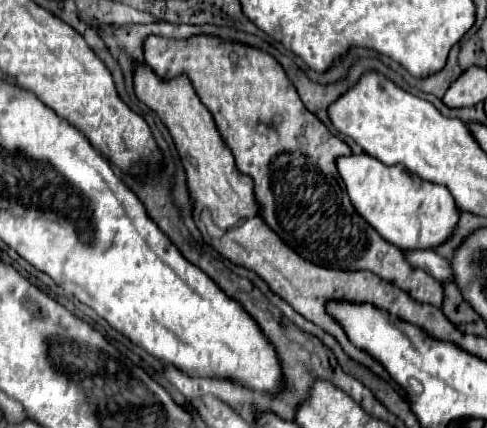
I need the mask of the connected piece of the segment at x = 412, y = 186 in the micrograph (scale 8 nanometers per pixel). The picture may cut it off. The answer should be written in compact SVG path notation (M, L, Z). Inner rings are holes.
M351 154L337 158L337 170L357 212L383 238L403 250L433 248L445 242L457 224L457 204L449 190L409 174L405 166L385 166L369 154Z

